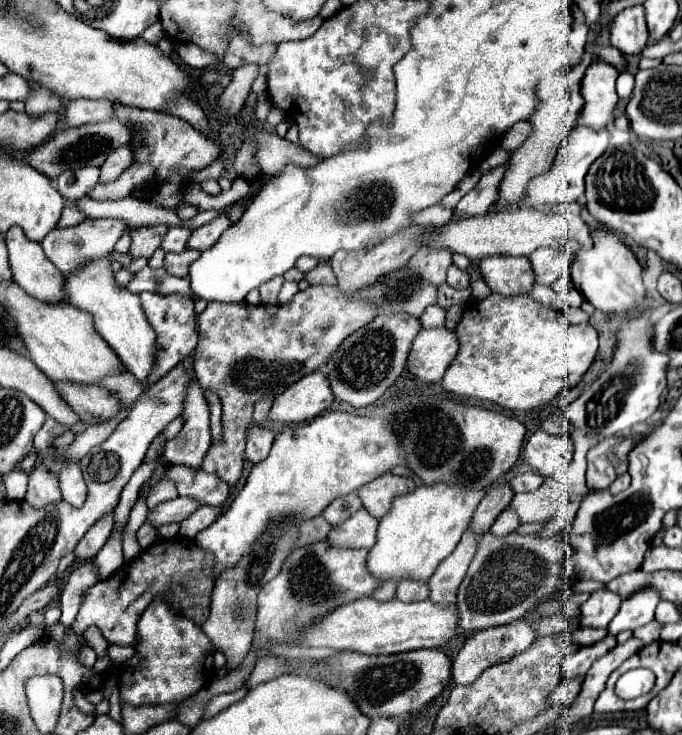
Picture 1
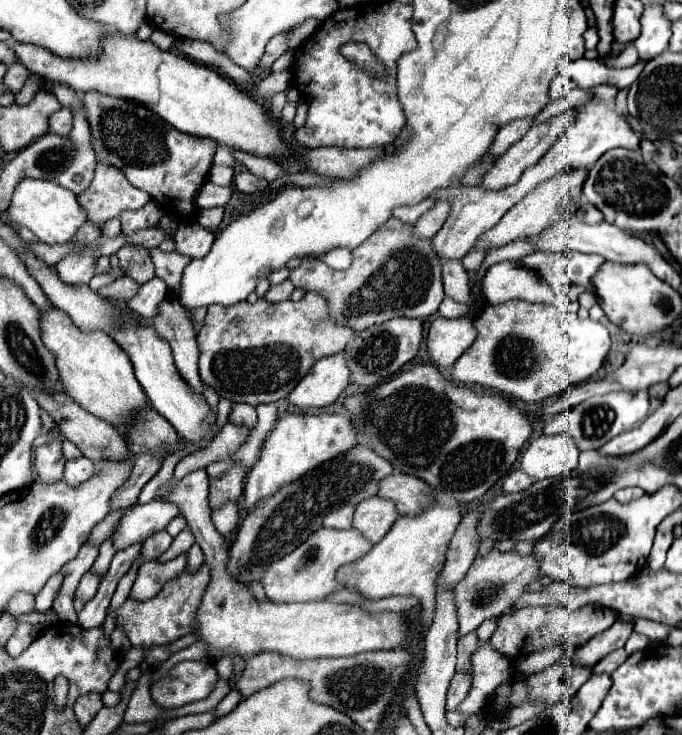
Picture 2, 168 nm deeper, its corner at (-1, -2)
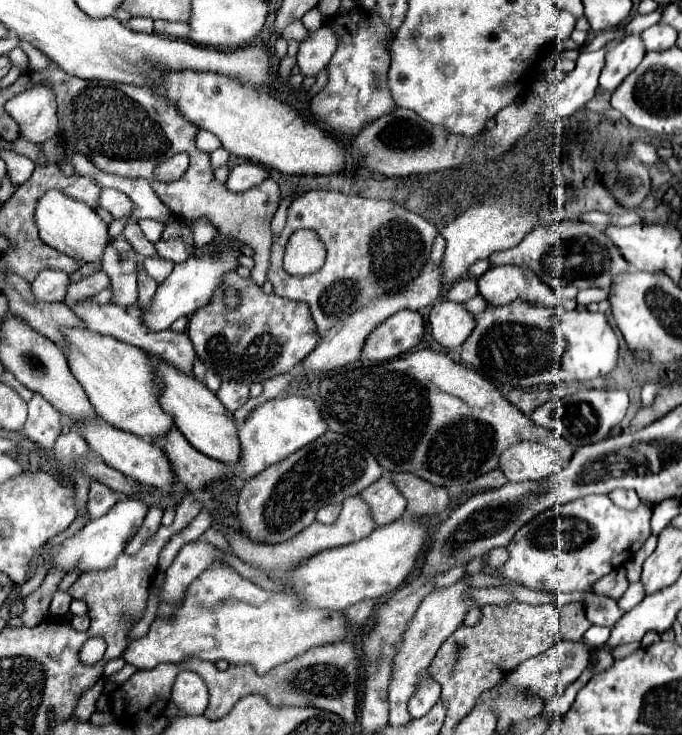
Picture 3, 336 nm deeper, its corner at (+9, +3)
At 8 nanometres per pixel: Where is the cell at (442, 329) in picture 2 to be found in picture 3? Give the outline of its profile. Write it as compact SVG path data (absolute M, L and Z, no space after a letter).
M438 301L430 311L428 325L438 345L442 345L444 349L456 349L472 333L474 319L472 313L464 309L464 305Z

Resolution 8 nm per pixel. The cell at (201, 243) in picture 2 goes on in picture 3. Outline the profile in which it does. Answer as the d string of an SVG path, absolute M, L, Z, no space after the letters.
M176 237L168 241L158 241L156 251L164 259L170 259L174 263L184 263L188 257L194 255L194 245L186 243L182 237Z

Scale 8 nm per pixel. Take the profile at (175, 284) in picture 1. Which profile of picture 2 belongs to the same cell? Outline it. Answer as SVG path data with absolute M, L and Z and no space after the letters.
M120 276L120 278L116 278L112 284L102 286L102 288L98 290L98 294L100 294L102 298L112 298L112 300L130 300L130 296L134 296L134 294L138 292L138 288L140 288L140 286L138 286L132 278Z

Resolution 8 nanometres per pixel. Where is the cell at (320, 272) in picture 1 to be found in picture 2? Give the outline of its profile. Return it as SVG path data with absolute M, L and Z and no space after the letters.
M392 216L370 240L354 248L352 258L348 270L334 270L326 266L322 258L302 260L300 266L290 272L290 280L296 288L316 292L328 300L330 320L338 326L354 328L354 332L362 332L396 316L426 318L438 312L444 298L440 276L442 260L438 260L432 240L418 240L414 236L412 224L404 224Z

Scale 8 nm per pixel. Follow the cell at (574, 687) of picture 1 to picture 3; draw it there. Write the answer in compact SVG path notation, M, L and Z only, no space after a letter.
M428 669L422 673L422 677L424 677L424 685L420 685L418 691L412 695L412 699L408 701L408 711L414 719L424 717L440 697L440 683L432 679Z

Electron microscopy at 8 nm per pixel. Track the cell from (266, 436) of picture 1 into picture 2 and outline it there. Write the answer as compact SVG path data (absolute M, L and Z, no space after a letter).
M234 404L230 412L230 420L234 424L242 424L248 428L256 426L256 408L250 404Z

